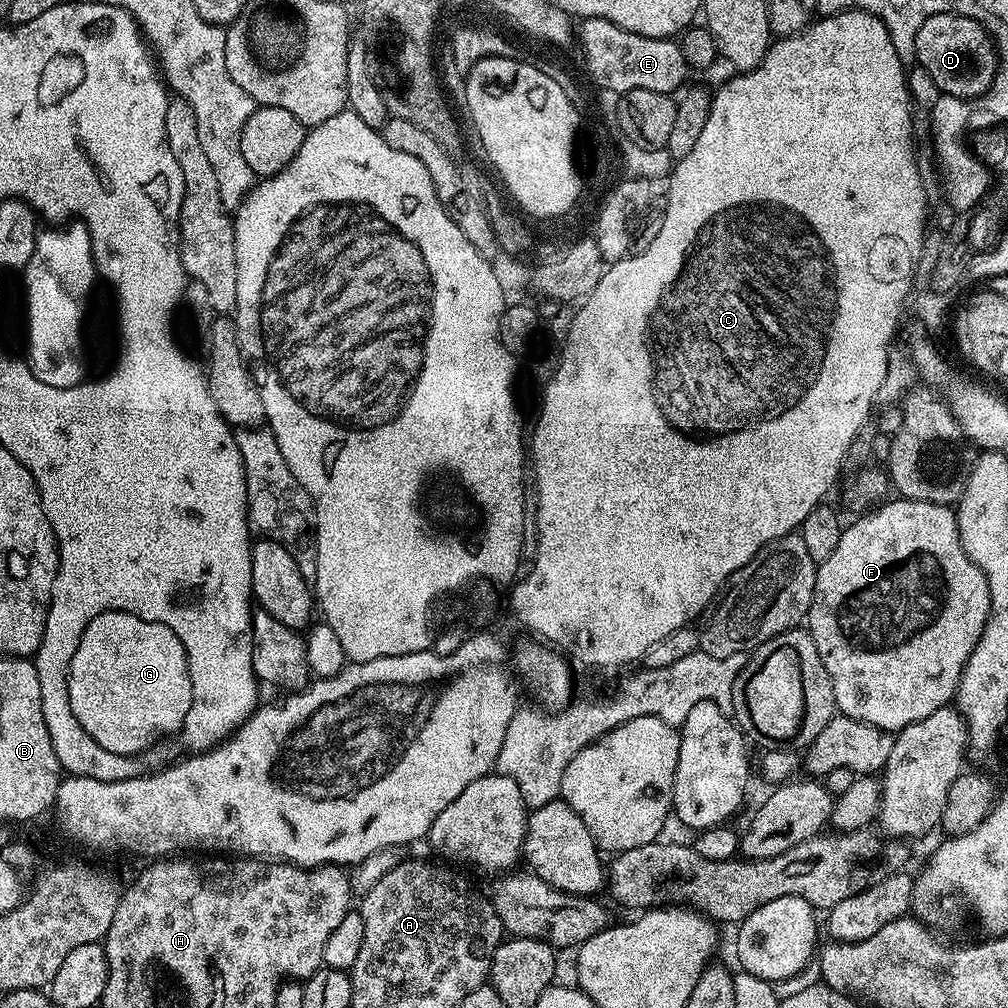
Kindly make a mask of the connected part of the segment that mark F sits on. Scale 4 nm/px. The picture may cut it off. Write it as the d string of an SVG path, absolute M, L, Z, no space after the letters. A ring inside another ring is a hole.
M892 498L863 513L852 525L849 523L840 536L838 546L834 546L834 554L819 561L814 598L808 611L806 627L812 633L814 646L818 646L818 654L822 658L822 666L826 666L826 674L830 674L837 709L843 715L855 720L885 730L899 730L926 718L926 714L934 714L934 710L945 707L955 697L956 688L960 685L960 675L964 673L964 667L978 638L982 638L982 630L988 621L989 608L988 579L960 544L955 511L946 504Z

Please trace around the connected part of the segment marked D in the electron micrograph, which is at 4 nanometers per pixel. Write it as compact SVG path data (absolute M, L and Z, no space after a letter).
M957 12L934 14L922 22L914 45L915 63L938 82L945 96L957 96L959 100L974 100L984 95L996 81L998 53L996 41L989 32L969 16L959 16Z

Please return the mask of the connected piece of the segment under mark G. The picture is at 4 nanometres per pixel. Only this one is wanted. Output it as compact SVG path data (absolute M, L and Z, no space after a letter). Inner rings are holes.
M103 612L87 624L87 628L79 640L78 648L72 655L71 664L68 667L67 697L70 698L71 712L79 724L104 750L129 758L138 756L138 753L153 744L154 738L159 734L179 733L183 729L186 714L190 712L190 706L193 705L193 682L189 674L185 647L182 646L181 639L174 634L174 630L170 630L164 623L138 618L137 615L129 612Z

